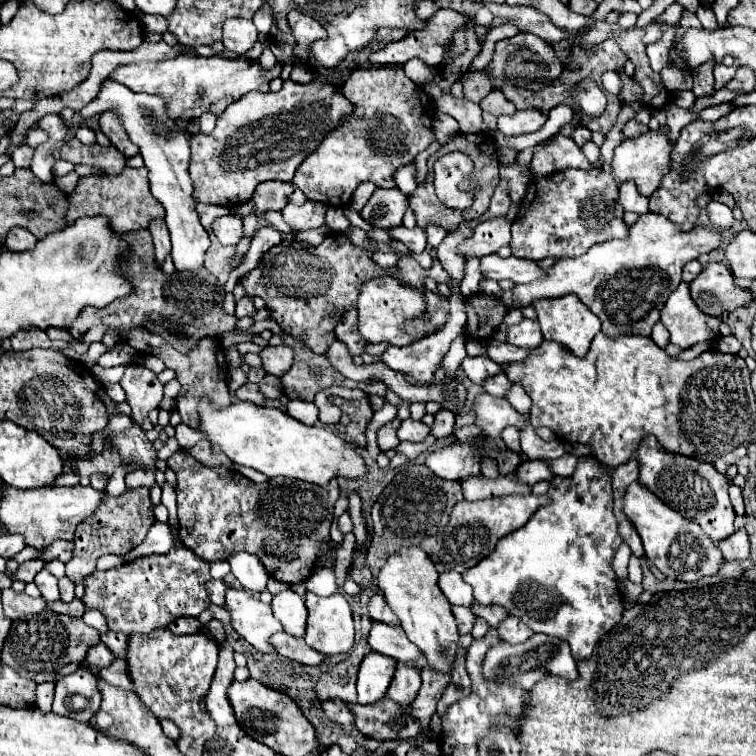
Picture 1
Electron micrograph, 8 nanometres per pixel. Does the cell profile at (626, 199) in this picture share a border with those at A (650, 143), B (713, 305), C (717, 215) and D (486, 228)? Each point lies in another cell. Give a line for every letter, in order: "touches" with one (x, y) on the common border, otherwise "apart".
A: touches (636, 186)
B: apart
C: apart
D: apart

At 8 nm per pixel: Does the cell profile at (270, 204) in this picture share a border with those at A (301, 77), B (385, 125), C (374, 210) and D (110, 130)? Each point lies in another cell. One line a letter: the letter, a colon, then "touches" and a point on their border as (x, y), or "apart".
A: apart
B: touches (300, 190)
C: apart
D: apart

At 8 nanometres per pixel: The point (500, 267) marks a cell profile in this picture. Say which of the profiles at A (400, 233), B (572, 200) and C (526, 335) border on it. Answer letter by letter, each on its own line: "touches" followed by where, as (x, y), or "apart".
A: apart
B: touches (524, 257)
C: apart

